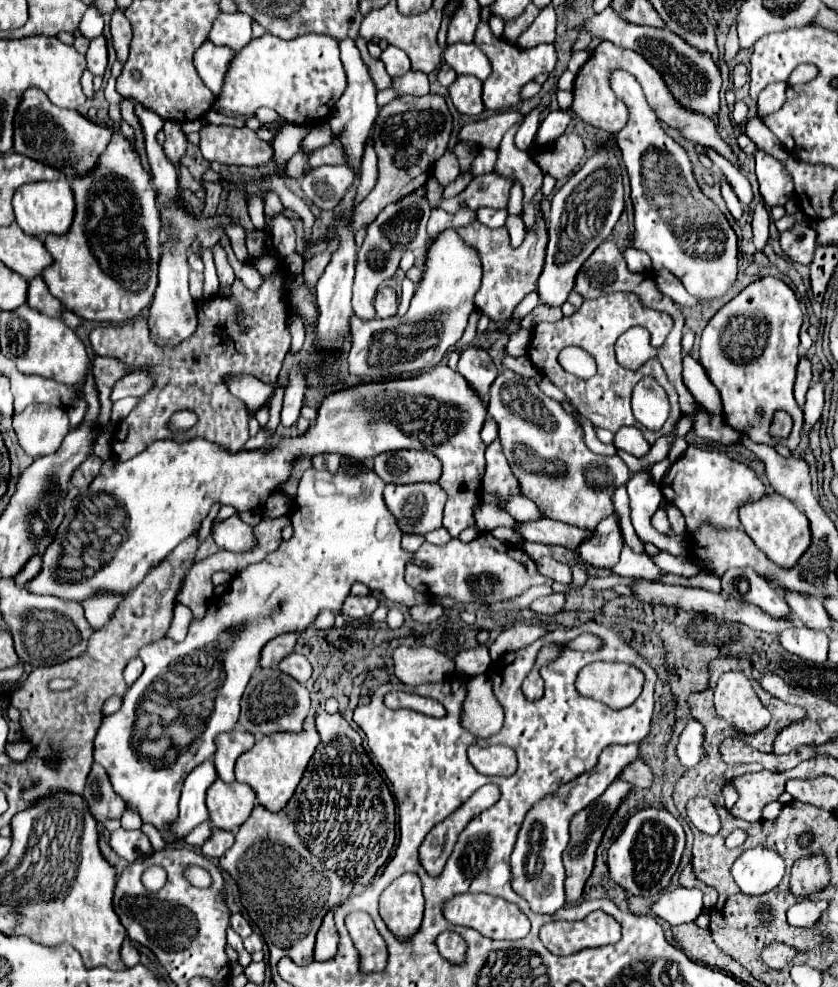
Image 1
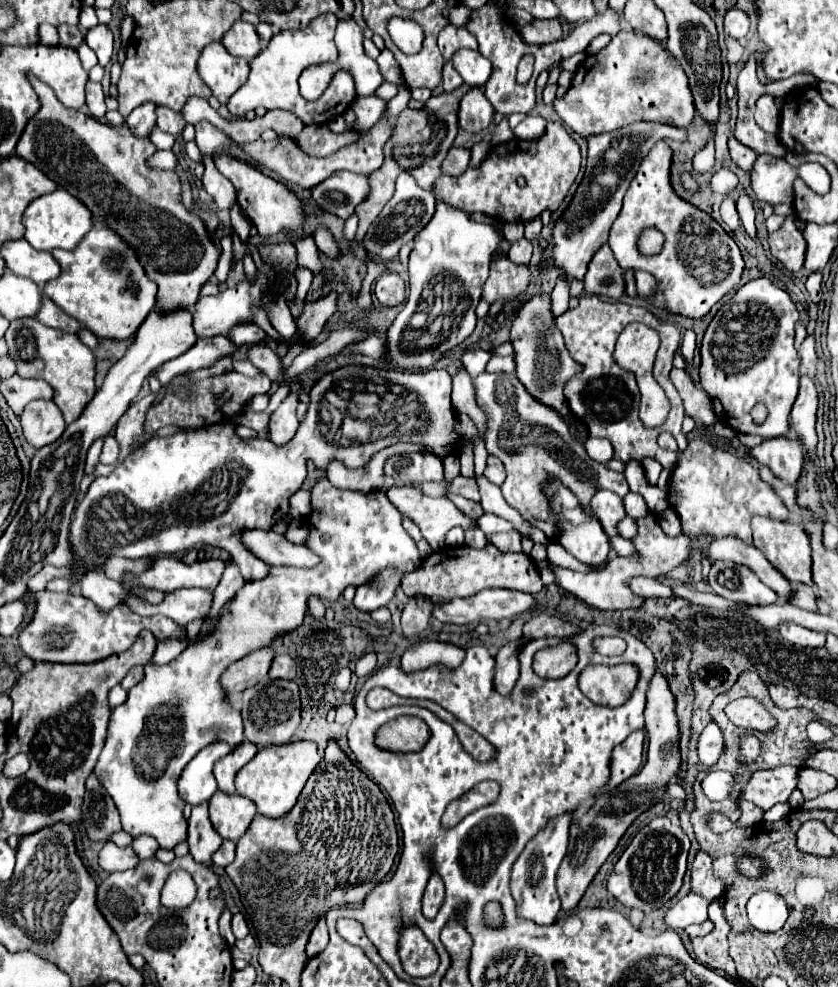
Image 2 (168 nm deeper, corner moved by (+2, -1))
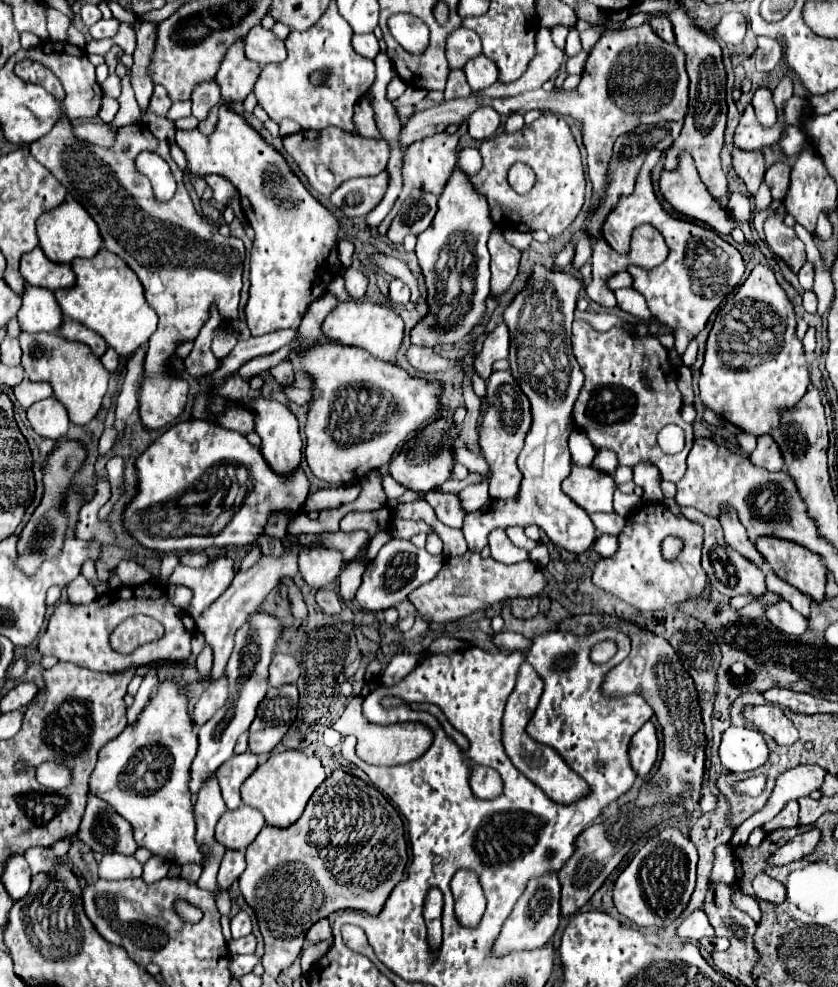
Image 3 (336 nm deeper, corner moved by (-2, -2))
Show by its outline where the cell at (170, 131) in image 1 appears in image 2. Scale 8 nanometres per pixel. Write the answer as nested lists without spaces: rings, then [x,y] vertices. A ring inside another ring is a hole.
[[[156,107],[156,115],[158,115],[158,127],[164,133],[170,133],[170,135],[176,135],[176,137],[182,135],[186,123],[184,123],[184,117],[180,113],[170,111],[168,107]]]

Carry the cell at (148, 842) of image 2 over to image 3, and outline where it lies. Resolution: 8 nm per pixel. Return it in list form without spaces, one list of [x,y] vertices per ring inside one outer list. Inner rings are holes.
[[[152,856],[152,858],[144,864],[142,880],[148,882],[148,884],[154,884],[154,882],[166,878],[168,868],[170,868],[170,862],[168,862],[168,860],[164,860],[162,856]]]

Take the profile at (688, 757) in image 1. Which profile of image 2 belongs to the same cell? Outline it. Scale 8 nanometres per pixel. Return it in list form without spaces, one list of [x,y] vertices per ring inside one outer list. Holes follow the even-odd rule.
[[[708,723],[704,731],[700,733],[700,739],[696,743],[696,753],[702,765],[710,767],[718,761],[722,753],[722,731],[718,729],[716,723]]]

